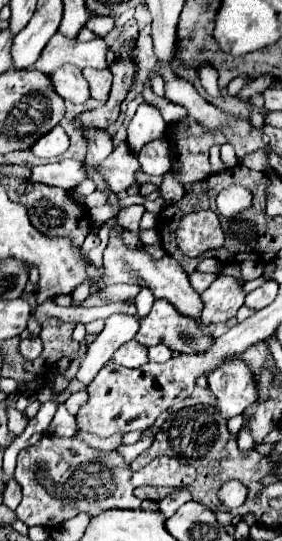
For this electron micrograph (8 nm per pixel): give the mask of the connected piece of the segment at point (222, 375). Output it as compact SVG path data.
M228 361L208 375L208 387L216 397L216 409L232 419L256 401L256 383L244 361Z

